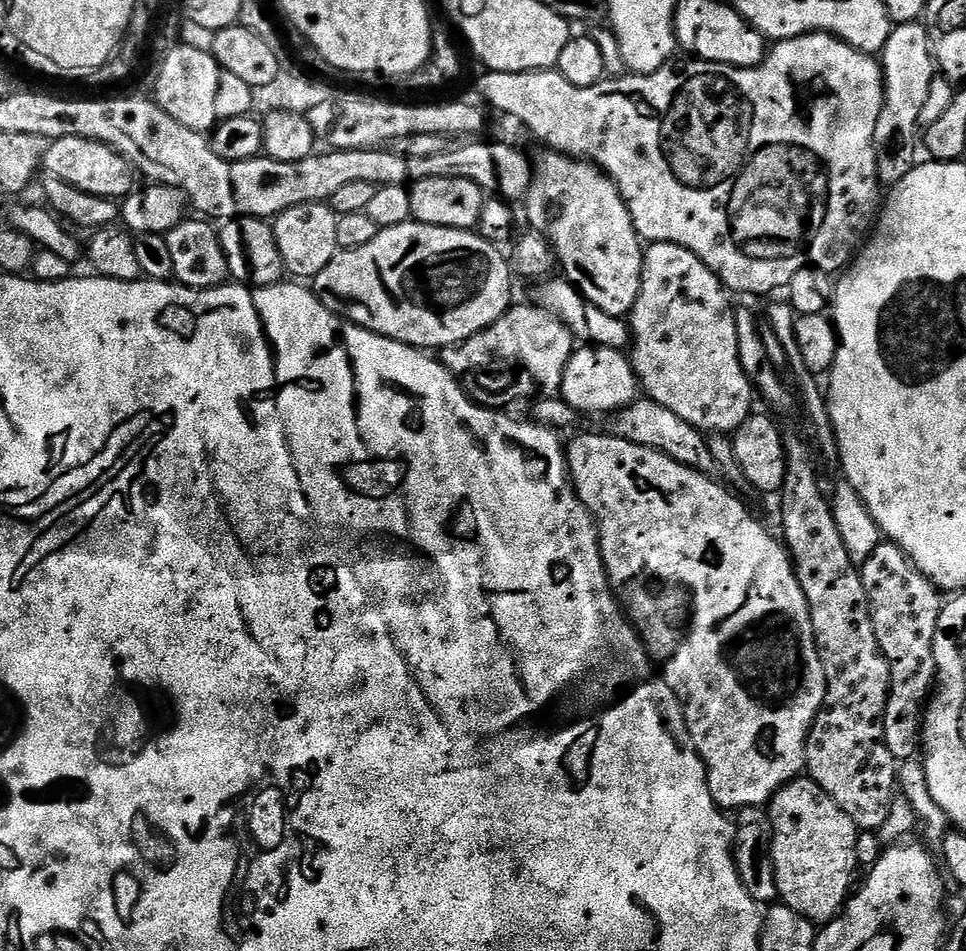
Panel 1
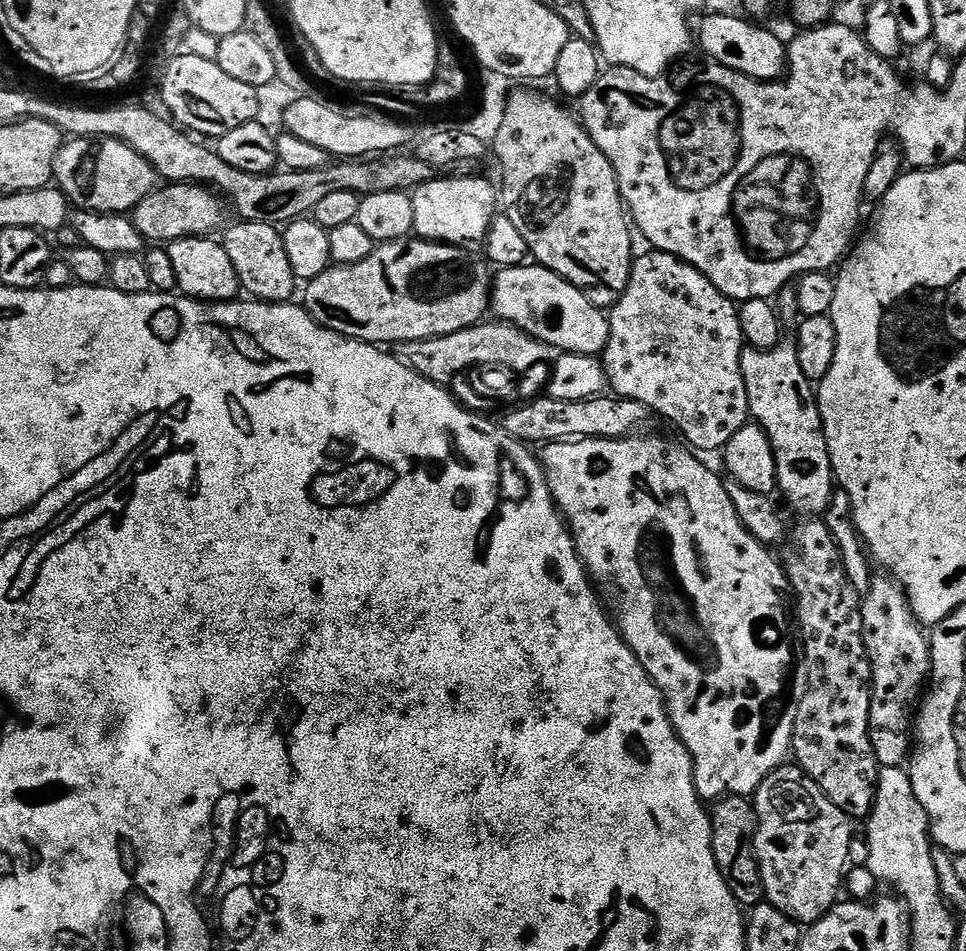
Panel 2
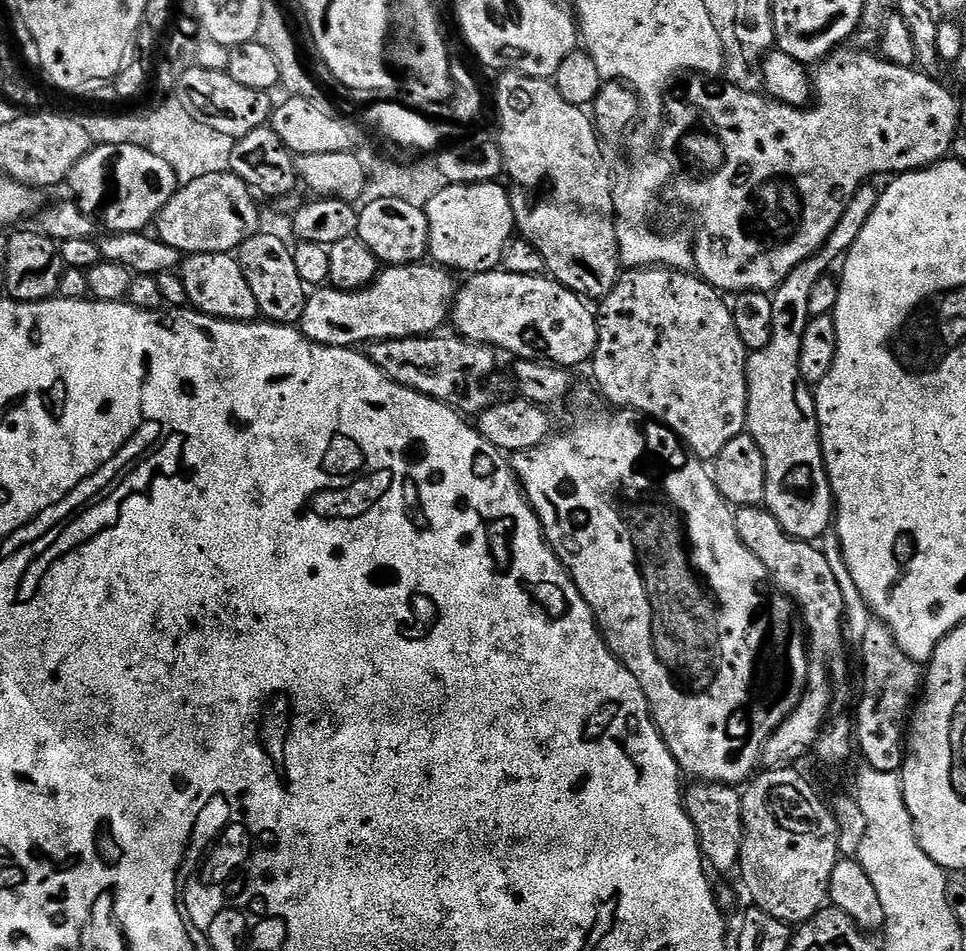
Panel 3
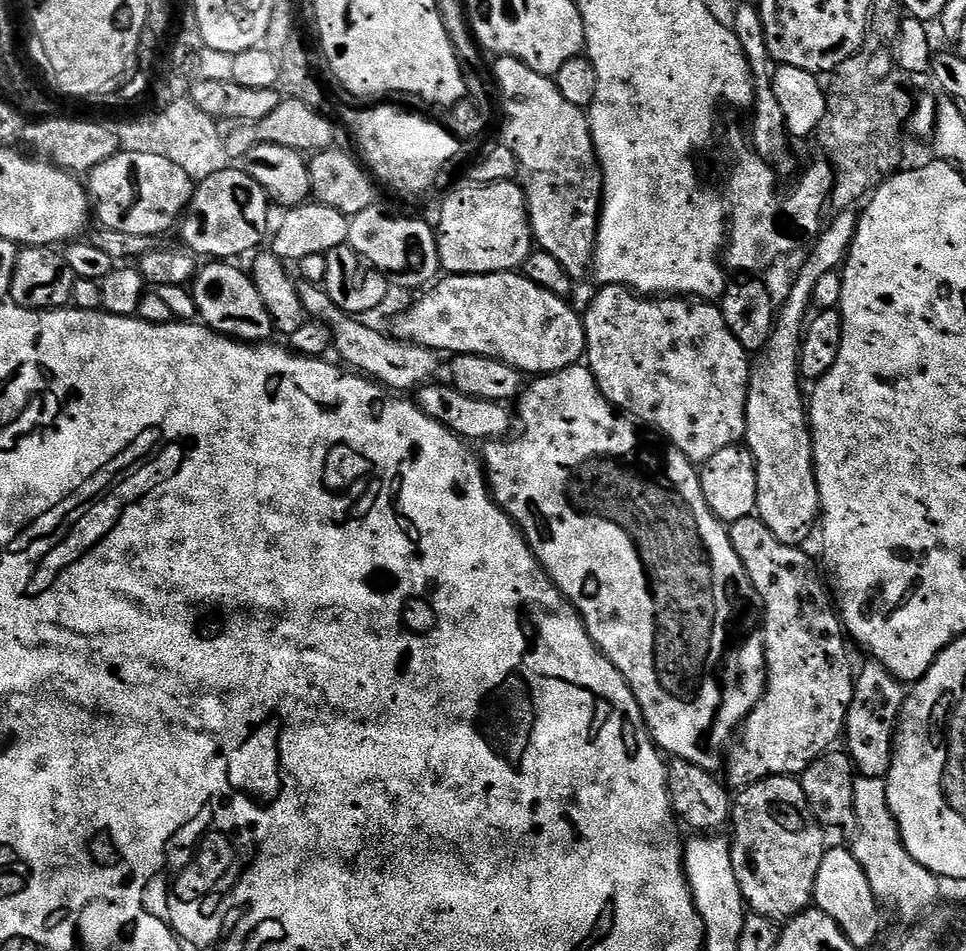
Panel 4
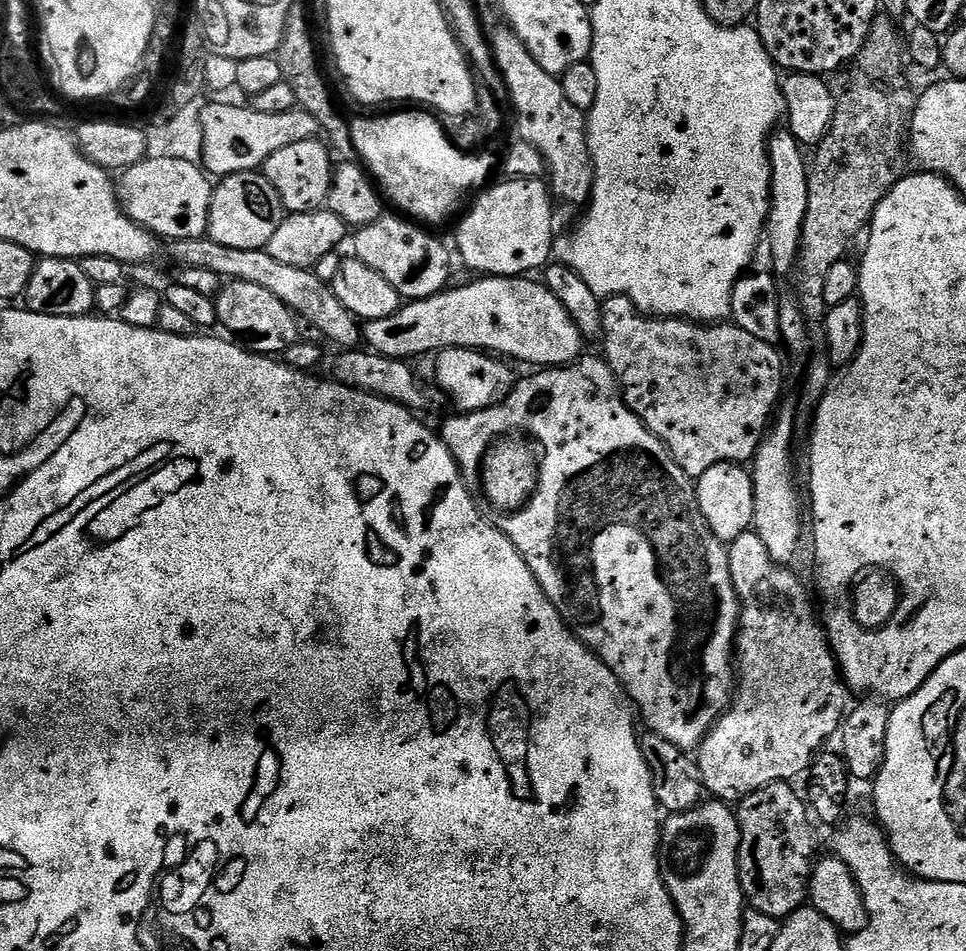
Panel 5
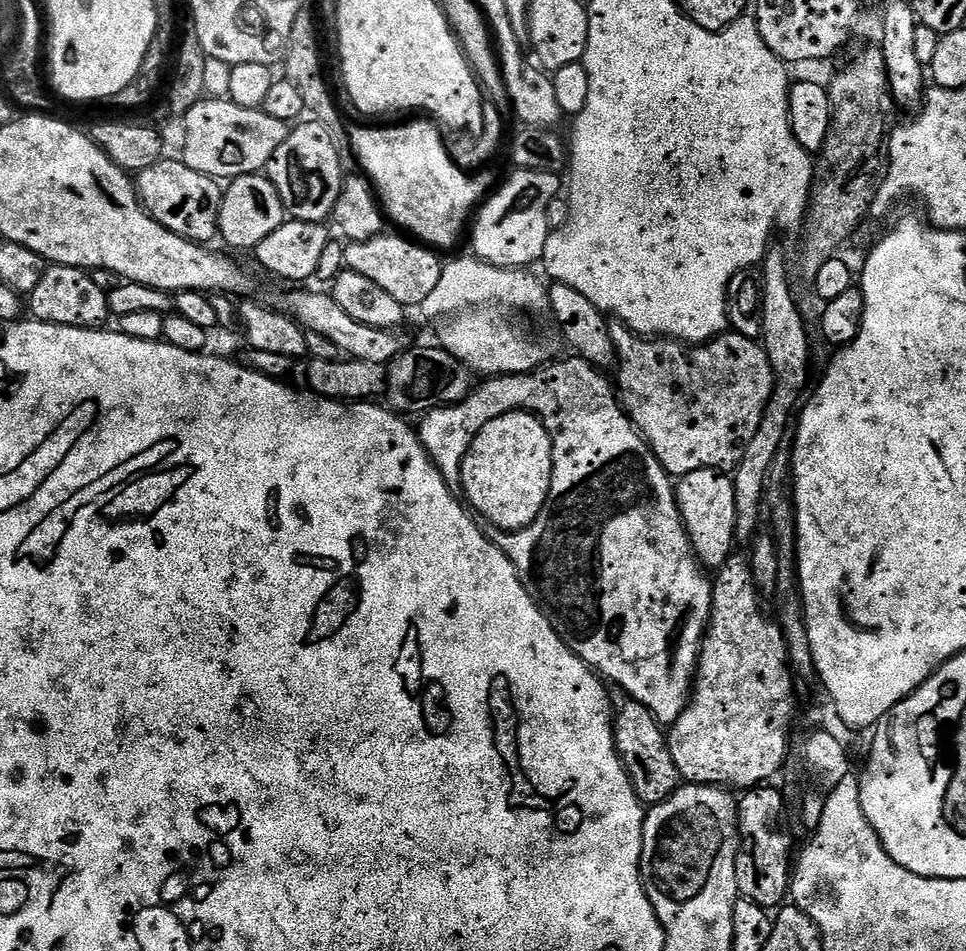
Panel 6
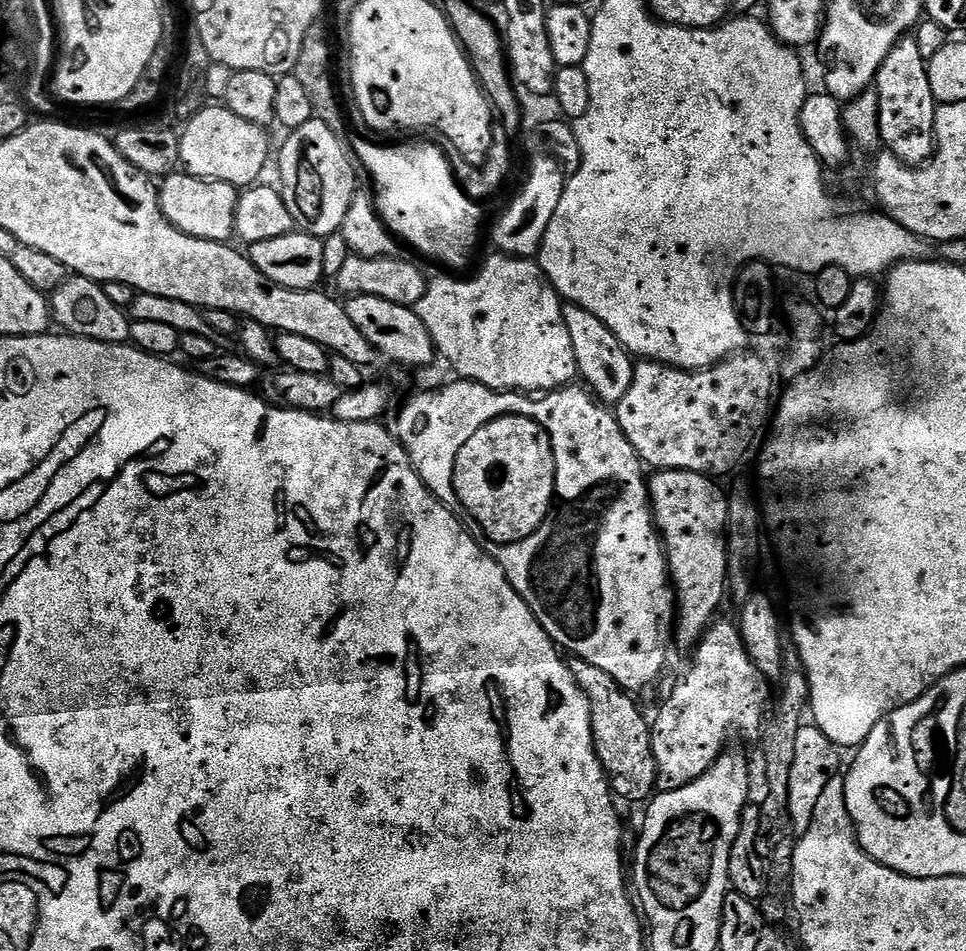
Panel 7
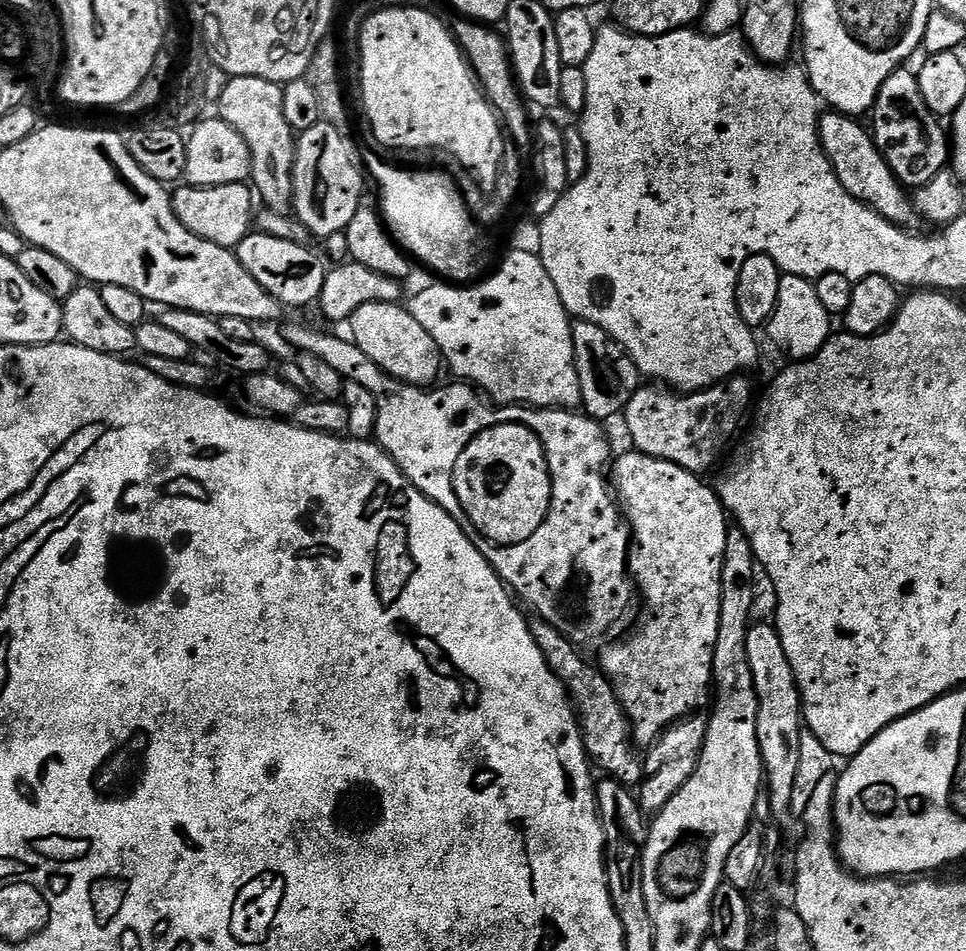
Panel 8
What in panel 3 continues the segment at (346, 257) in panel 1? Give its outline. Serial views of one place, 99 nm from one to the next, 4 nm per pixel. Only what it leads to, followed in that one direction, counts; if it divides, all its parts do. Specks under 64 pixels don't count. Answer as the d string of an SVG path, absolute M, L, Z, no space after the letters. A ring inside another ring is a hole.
M432 262L394 264L385 267L380 275L357 292L343 292L340 288L320 286L309 295L306 310L298 325L304 336L319 344L335 348L366 346L373 340L401 340L407 336L427 336L441 331L450 316L450 305L456 298L457 281L452 281L444 268Z

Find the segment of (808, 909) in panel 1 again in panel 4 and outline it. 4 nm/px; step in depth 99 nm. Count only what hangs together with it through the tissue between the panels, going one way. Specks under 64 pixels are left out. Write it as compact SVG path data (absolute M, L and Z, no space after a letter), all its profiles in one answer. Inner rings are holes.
M767 776L743 789L732 806L731 832L732 865L745 905L755 915L777 922L808 911L826 851L826 828L812 813L799 779Z

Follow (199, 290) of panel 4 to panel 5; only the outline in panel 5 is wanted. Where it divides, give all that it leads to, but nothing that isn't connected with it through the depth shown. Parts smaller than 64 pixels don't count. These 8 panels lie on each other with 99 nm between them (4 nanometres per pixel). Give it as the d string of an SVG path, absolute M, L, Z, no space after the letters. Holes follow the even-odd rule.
M227 281L214 297L219 327L225 328L233 337L239 338L251 351L261 354L282 354L301 339L296 329L297 317L270 290L254 286L254 282ZM236 335L236 336L235 336ZM244 340L245 341L244 341ZM248 343L248 344L247 344Z

